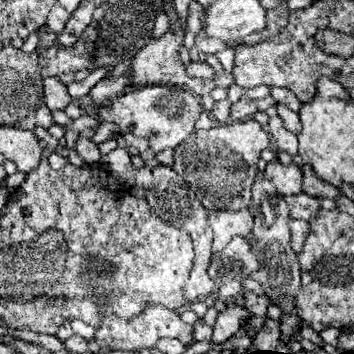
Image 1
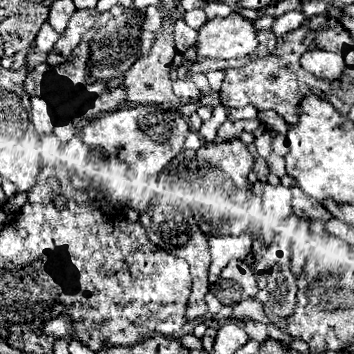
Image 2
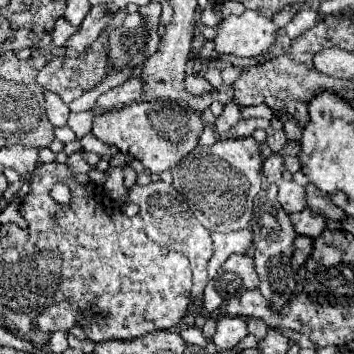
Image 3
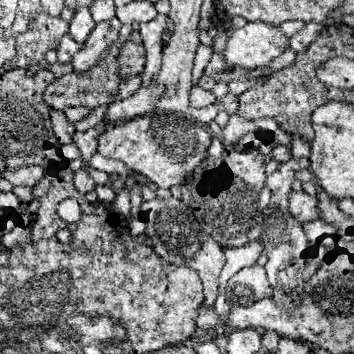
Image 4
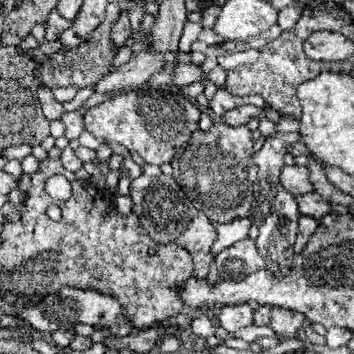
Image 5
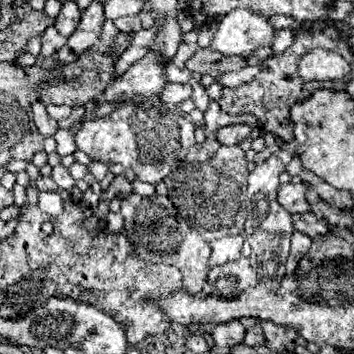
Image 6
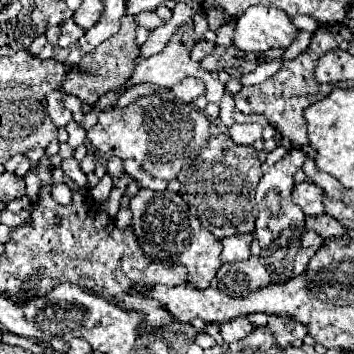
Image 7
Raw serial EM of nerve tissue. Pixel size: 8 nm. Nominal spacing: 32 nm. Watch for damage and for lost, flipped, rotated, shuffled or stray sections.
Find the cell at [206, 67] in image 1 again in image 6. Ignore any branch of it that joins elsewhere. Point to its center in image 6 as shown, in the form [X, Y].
[174, 94]

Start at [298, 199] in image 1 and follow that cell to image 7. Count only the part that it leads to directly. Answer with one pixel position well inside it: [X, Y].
[322, 225]

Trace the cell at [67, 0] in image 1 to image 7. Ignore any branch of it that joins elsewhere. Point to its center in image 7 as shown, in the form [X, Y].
[91, 7]

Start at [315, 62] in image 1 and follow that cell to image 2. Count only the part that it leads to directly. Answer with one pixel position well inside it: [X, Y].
[278, 83]

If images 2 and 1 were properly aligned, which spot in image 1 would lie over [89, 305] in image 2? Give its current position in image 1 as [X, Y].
[91, 282]

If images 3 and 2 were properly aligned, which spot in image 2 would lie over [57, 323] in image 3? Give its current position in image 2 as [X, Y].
[58, 332]

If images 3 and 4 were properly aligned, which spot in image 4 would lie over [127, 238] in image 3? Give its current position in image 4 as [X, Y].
[136, 253]

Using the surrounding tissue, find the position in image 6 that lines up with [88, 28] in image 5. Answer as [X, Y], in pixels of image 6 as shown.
[83, 44]

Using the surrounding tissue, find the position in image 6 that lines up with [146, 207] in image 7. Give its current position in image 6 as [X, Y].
[136, 213]

